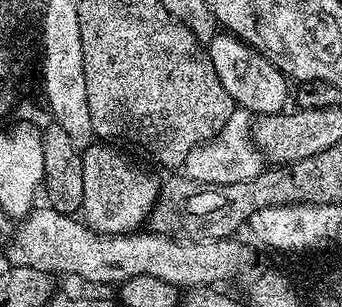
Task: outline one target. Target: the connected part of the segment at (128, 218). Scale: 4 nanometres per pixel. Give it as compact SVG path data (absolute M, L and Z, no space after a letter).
M93 143L87 146L82 157L82 203L79 212L85 225L90 226L96 233L121 233L124 229L131 229L136 222L147 213L148 206L152 204L156 188L144 173L137 172L132 165L127 163L127 156L110 143Z

